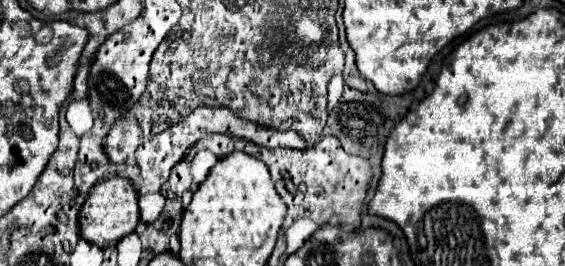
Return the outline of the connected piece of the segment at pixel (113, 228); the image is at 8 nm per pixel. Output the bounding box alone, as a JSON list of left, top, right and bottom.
[80,177,140,247]

